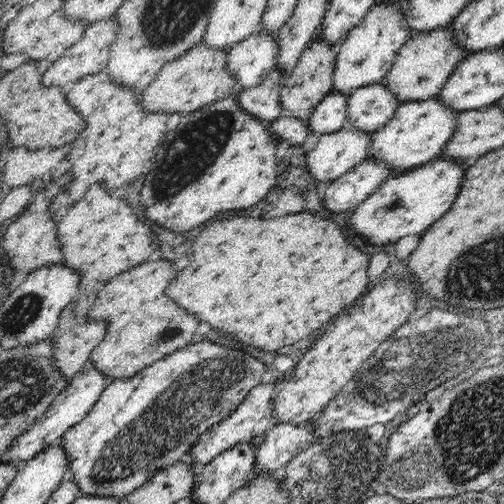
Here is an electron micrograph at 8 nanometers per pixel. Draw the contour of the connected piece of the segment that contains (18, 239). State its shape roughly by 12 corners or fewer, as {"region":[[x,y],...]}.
{"region":[[72,170],[37,185],[26,212],[4,227],[14,269],[63,262],[52,200]]}

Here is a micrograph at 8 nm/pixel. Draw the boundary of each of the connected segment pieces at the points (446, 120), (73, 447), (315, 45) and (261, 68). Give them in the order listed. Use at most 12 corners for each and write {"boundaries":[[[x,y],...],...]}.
{"boundaries":[[[402,102],[368,157],[398,173],[440,157],[461,112]],[[206,338],[111,380],[62,436],[84,495],[187,459],[267,370]],[[319,35],[280,90],[286,114],[308,121],[332,91],[338,45]],[[258,30],[228,49],[241,92],[277,68],[277,32]]]}

